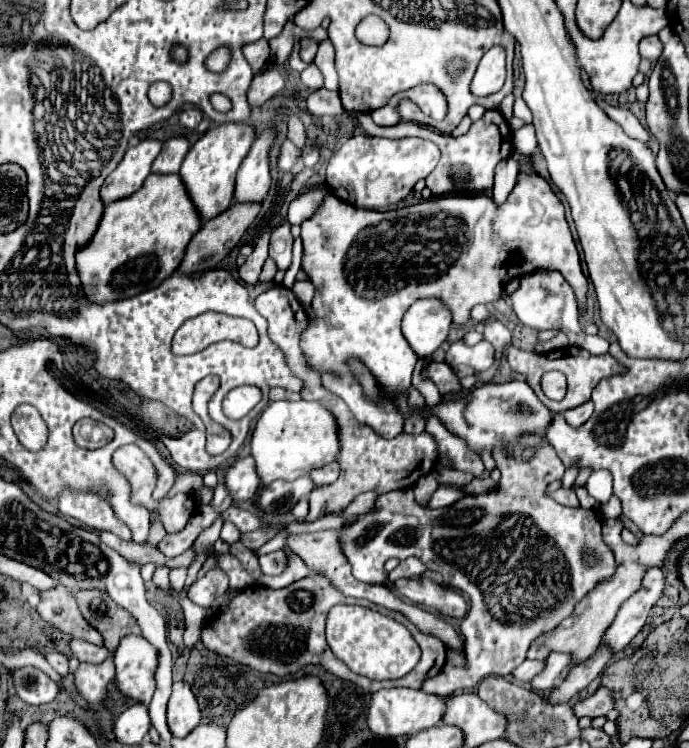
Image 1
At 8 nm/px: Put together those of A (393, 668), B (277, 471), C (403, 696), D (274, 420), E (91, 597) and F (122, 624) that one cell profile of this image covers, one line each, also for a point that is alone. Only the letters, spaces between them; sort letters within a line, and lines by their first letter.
A
B D
C
E F

